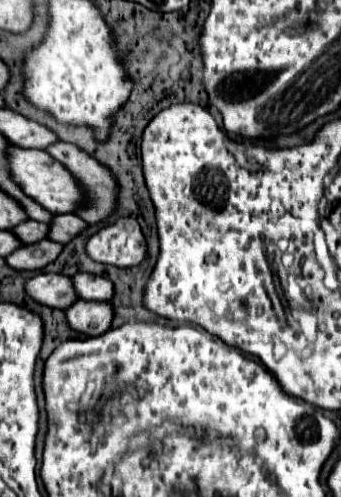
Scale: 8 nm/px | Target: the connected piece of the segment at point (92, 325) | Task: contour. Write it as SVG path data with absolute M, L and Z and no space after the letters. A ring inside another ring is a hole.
M78 299L64 309L68 325L84 335L102 335L110 329L110 303L106 301L82 301Z

